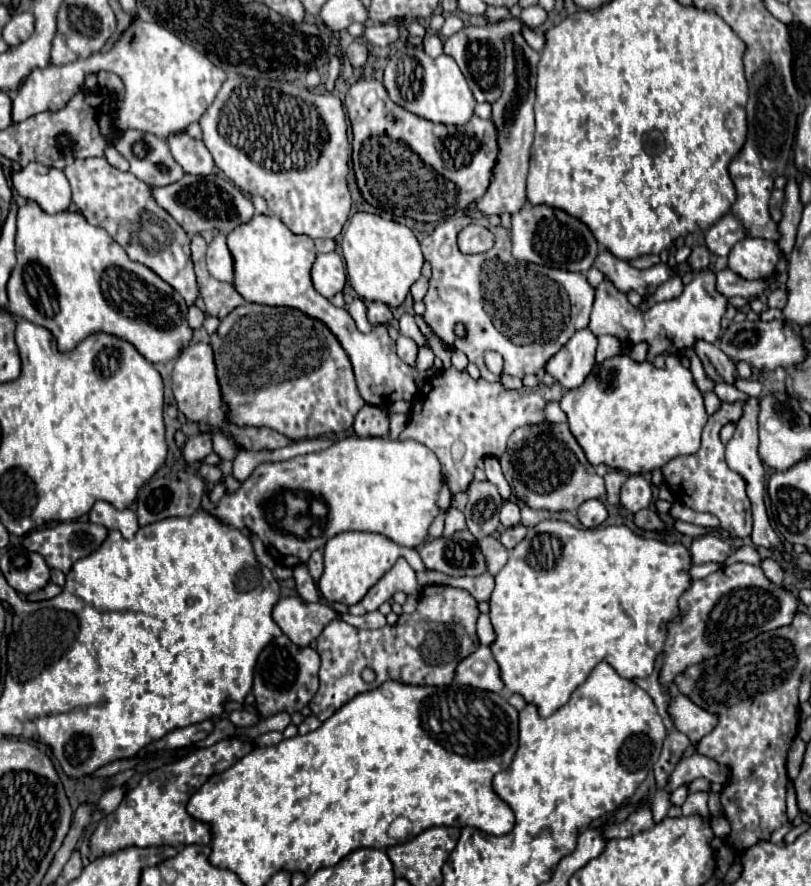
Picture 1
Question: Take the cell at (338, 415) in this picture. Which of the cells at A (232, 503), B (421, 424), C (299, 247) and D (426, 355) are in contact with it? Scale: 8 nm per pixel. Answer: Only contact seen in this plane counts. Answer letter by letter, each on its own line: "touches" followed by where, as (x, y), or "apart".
A: touches (342, 435)
B: apart
C: touches (330, 332)
D: apart

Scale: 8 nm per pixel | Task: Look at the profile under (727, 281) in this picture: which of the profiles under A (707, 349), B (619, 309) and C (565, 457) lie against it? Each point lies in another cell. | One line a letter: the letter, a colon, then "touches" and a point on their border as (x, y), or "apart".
A: apart
B: touches (717, 288)
C: apart

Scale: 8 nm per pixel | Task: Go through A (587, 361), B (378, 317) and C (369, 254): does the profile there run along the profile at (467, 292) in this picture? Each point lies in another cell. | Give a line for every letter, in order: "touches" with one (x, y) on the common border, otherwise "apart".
A: touches (566, 341)
B: apart
C: touches (422, 251)

